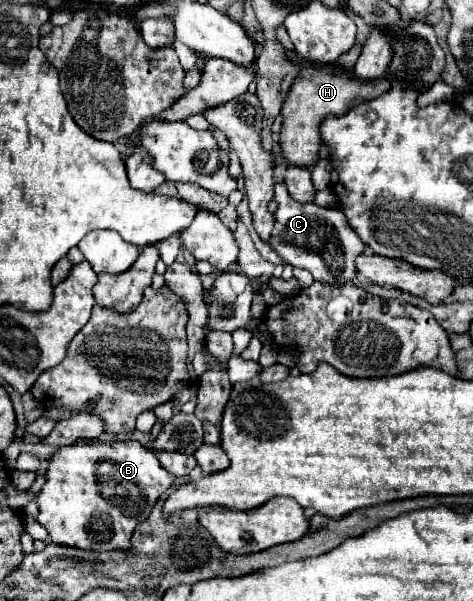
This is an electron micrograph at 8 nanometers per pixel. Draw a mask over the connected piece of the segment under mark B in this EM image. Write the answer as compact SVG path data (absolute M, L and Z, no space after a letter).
M78 441L74 445L66 445L60 447L58 453L48 461L48 473L46 473L46 483L42 487L42 491L38 493L38 507L40 507L40 515L38 515L38 523L46 527L50 541L58 543L58 545L66 545L66 547L78 547L78 549L86 549L86 551L130 551L132 547L132 533L138 527L138 523L142 523L144 519L150 517L152 507L156 505L156 501L162 497L164 491L168 491L174 485L174 477L170 477L170 473L166 473L166 469L162 469L162 465L158 463L158 459L154 457L152 451L144 449L138 441L122 441L122 443L112 443L110 447L104 443L86 443L86 441Z

